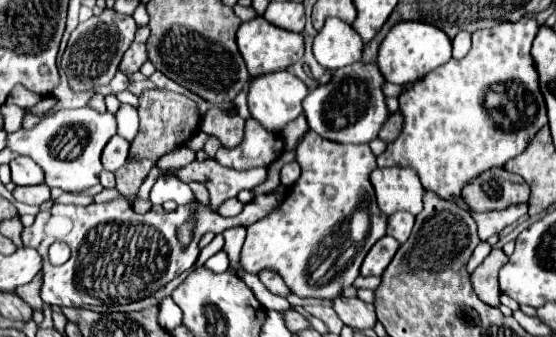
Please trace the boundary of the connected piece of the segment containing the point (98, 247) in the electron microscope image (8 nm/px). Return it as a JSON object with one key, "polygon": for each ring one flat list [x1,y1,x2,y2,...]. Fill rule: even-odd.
{"polygon":[[260,194,254,196,250,204,238,216,226,218,222,214,212,214,210,204,192,202,192,206,178,206,174,212,166,212,162,206,152,206,144,216,136,214,132,206,124,200,112,200,104,204,90,206,64,206,54,204,50,210,40,212,32,226,22,230,24,246,36,248,42,258,48,258,48,248,56,240,66,242,72,248,70,262,62,266,44,262,44,284,42,300,56,306,116,306,142,300,170,280,190,270,200,254,198,242,206,232,224,232,232,226,250,226,252,222,264,218,282,202,282,194],[194,220,192,240,180,246,178,228]]}

